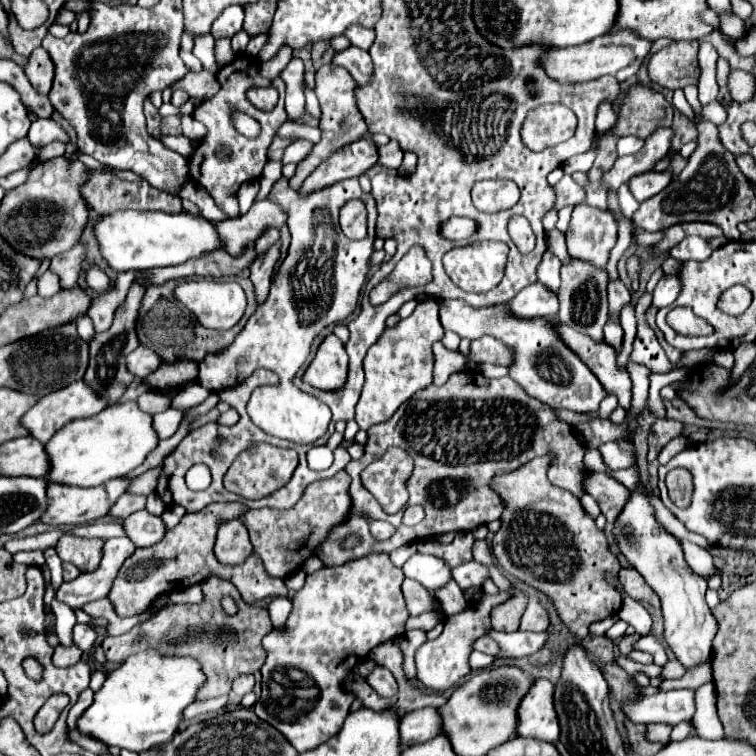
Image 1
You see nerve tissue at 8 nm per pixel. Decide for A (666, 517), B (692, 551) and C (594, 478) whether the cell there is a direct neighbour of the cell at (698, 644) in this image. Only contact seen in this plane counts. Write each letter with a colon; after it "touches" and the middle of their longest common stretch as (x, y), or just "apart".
A: touches (658, 520)
B: touches (689, 565)
C: touches (623, 505)

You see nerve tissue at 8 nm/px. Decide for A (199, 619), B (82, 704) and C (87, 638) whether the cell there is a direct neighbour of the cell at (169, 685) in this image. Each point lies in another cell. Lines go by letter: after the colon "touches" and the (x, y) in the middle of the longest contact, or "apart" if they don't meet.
A: touches (171, 656)
B: touches (84, 710)
C: apart

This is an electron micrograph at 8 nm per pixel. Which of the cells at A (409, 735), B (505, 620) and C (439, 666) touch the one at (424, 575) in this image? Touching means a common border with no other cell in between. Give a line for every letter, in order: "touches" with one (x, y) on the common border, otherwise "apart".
A: apart
B: apart
C: apart

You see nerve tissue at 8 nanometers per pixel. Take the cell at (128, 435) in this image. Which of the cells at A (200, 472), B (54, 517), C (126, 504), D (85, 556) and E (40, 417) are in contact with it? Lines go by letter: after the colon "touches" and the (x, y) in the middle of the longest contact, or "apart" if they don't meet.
A: apart
B: touches (85, 487)
C: apart
D: apart
E: touches (74, 420)

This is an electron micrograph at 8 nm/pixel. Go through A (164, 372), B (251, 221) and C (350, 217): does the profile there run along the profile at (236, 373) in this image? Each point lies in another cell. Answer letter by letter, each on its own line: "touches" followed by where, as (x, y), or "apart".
A: touches (197, 371)
B: touches (282, 205)
C: touches (365, 219)

